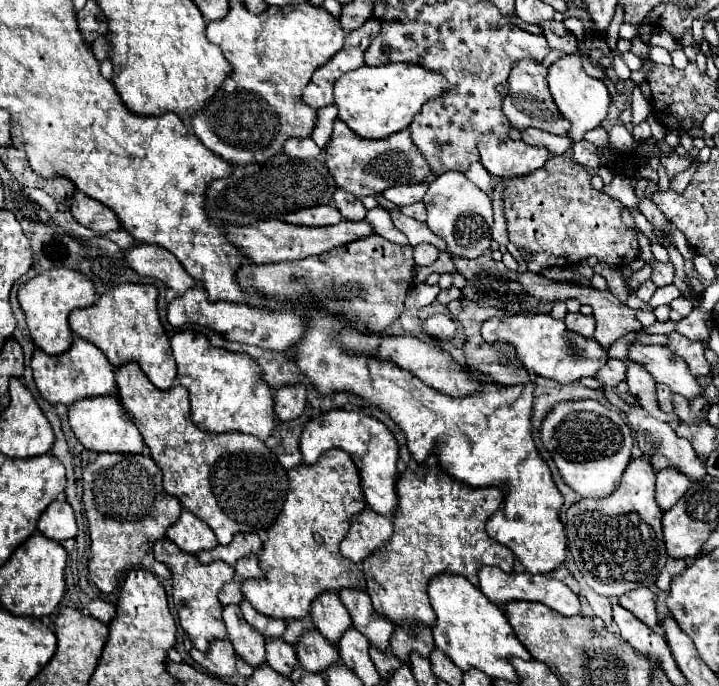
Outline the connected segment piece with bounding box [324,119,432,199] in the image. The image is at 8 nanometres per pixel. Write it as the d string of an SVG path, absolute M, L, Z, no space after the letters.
M336 119L334 121L334 131L332 137L326 145L326 167L332 173L336 185L344 189L346 193L360 197L372 195L372 193L382 193L388 187L394 185L408 185L414 181L424 181L432 171L428 169L428 163L424 161L422 153L412 145L408 129L402 129L400 133L386 137L384 141L360 141L356 133L352 133L344 121Z

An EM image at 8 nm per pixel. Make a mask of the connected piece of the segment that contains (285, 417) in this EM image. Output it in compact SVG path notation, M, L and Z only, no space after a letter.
M292 385L288 389L278 389L274 393L274 411L280 421L294 421L306 407L306 389L302 385Z

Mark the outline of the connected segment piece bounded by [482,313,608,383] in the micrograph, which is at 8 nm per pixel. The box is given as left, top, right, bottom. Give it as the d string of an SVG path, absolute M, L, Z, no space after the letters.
M532 313L532 315L512 315L504 319L488 319L482 325L482 337L486 343L504 341L514 345L516 357L532 375L556 379L558 383L572 383L580 377L594 377L608 361L606 351L590 337L576 335L570 331L564 321L552 319L546 313Z

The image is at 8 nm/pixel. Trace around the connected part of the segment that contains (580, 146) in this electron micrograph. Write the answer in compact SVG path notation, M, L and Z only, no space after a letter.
M586 139L582 141L572 141L572 159L580 163L584 169L598 169L602 167L602 157L598 153L598 147L588 143Z

